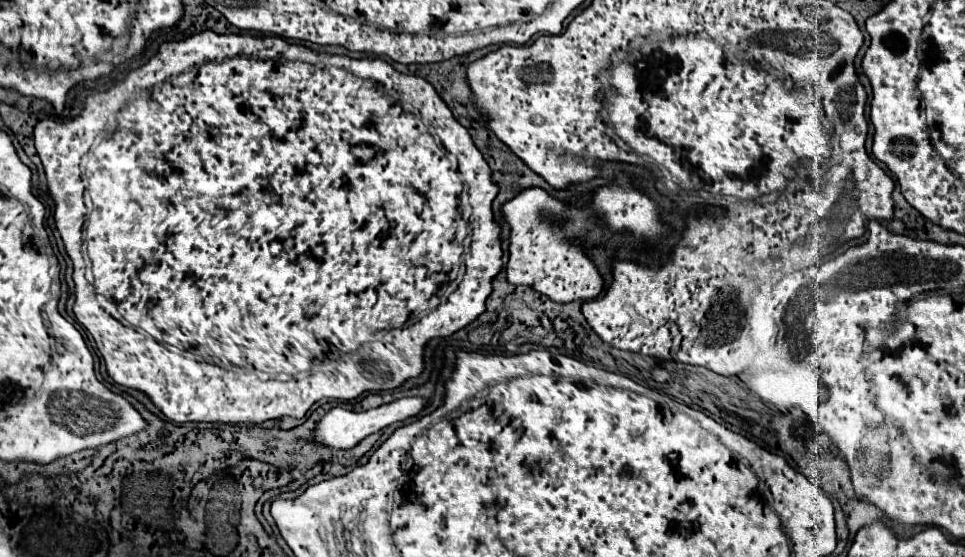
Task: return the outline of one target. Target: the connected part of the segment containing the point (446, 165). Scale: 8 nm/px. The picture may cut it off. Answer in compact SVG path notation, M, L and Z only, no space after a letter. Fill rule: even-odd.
M203 31L203 33L197 33L197 35L193 35L193 37L187 37L187 39L183 39L183 41L177 41L177 43L165 43L165 45L161 45L161 47L159 47L159 53L157 53L157 55L155 55L155 57L153 57L153 59L151 59L151 61L147 61L147 63L145 63L145 65L143 65L143 67L139 67L139 69L135 69L135 71L131 71L131 73L129 73L129 75L127 75L127 77L125 77L125 79L123 79L123 81L121 81L121 83L119 83L119 85L115 85L115 87L113 87L113 89L109 89L109 91L107 91L107 93L97 93L97 95L91 95L91 97L87 97L87 101L85 101L85 109L83 109L83 113L81 113L81 115L79 115L79 117L75 117L75 119L73 119L73 121L67 121L67 122L63 122L63 121L59 121L59 120L52 120L52 118L49 118L49 117L47 117L47 118L43 118L43 119L41 119L41 120L39 120L39 121L38 121L38 122L37 122L37 125L35 125L35 131L33 131L33 133L35 133L35 149L37 149L37 153L39 153L39 157L41 157L41 161L43 161L43 167L45 167L45 175L47 175L47 185L49 185L49 193L51 193L51 195L53 195L53 199L55 199L55 223L57 223L57 229L59 229L59 233L61 233L61 237L63 237L63 241L65 241L65 249L67 249L67 253L69 253L69 257L71 257L71 259L73 259L73 265L75 265L75 273L73 273L73 279L75 279L75 287L77 287L77 293L75 293L75 295L77 295L77 301L75 301L75 307L73 307L73 311L75 311L75 317L77 317L77 321L79 321L79 323L81 323L81 325L83 325L83 327L85 327L85 329L87 329L87 331L89 331L89 333L91 333L91 335L93 335L93 339L95 339L95 345L97 345L97 349L99 349L99 353L101 353L101 357L103 357L103 361L105 361L105 365L107 365L107 373L109 373L109 375L111 375L111 377L113 377L113 381L115 381L115 383L119 383L119 385L125 385L125 387L129 387L129 389L139 389L139 391L143 391L143 393L147 393L147 395L149 395L149 397L151 397L151 401L153 401L153 403L155 403L155 405L157 405L157 407L159 407L159 409L161 409L161 411L163 411L163 413L165 413L165 415L167 415L167 417L169 417L169 419L171 419L171 421L177 421L177 423L185 423L185 421L221 421L221 423L243 423L243 422L246 422L246 423L263 423L263 422L265 422L265 421L267 421L267 420L277 420L277 419L280 419L280 418L281 418L281 417L283 417L283 415L291 415L291 417L303 417L303 415L305 415L305 413L307 413L307 411L309 411L309 407L311 407L311 405L313 405L313 403L315 403L315 401L319 401L319 399L341 399L341 401L349 401L349 399L355 399L355 397L359 397L359 395L363 395L363 393L367 393L367 391L389 391L389 389L395 389L395 387L399 387L399 385L401 385L401 383L403 383L403 381L405 381L405 379L409 379L409 377L417 377L417 375L419 375L419 373L421 373L421 369L423 369L423 363L421 363L421 357L423 357L423 345L425 345L425 343L427 343L427 341L429 341L429 339L431 339L431 337L445 337L445 335L453 335L453 333L455 333L455 331L457 331L457 329L459 329L459 327L465 327L465 325L469 325L469 323L471 323L471 321L473 321L473 319L477 319L477 317L479 317L479 315L481 315L481 313L483 313L483 311L485 311L485 299L487 299L487 297L489 297L489 293L491 293L491 281L493 281L493 277L495 277L495 275L497 275L497 273L499 273L499 271L501 271L501 255L503 255L503 251L501 251L501 238L500 238L500 226L499 226L499 224L498 224L498 223L497 223L497 222L496 222L496 221L495 221L495 220L494 220L494 217L493 217L493 213L492 213L492 202L493 202L493 199L495 199L495 195L497 195L497 191L499 191L499 189L497 189L497 185L495 185L495 183L493 183L493 181L491 181L491 169L489 169L489 165L487 165L487 163L485 163L485 159L483 159L483 157L481 157L481 153L479 153L479 149L477 149L477 147L475 147L475 143L473 143L473 141L471 141L471 135L469 135L469 133L467 133L467 129L465 129L465 127L463 127L463 125L459 125L459 123L457 123L457 121L455 121L455 117L453 117L453 113L451 113L451 109L449 109L449 107L447 107L447 105L445 105L445 101L443 101L443 99L441 99L441 97L439 97L439 95L437 95L437 93L435 93L435 89L433 89L433 87L431 87L431 85L429 85L429 83L427 83L427 81L425 81L425 79L421 79L421 77L415 77L415 75L403 75L403 73L399 73L399 71L395 71L395 69L393 69L393 67L391 67L391 65L389 65L389 63L383 63L383 61L381 61L381 59L351 59L351 57L345 57L345 55L327 55L327 53L315 53L315 51L311 51L311 49L309 49L309 47L303 47L303 45L289 45L289 43L287 43L287 41L283 41L283 39L279 39L279 37L263 37L263 39L255 39L255 37L249 37L249 35L217 35L217 33L213 33L213 31ZM469 225L471 225L471 245L469 245L469 253L467 253L467 257L465 257L465 259L463 259L463 265L465 265L465 273L463 273L463 279L461 279L461 281L459 281L459 283L457 283L457 287L455 287L455 291L451 291L451 293L449 293L449 295L447 295L447 297L445 297L445 299L443 299L443 301L441 301L441 295L443 295L443 293L445 293L445 285L447 285L447 283L449 283L449 281L453 281L453 279L455 279L455 277L457 277L457 271L459 271L459 263L461 263L461 255L463 255L463 251L465 251L465 247L463 247L463 239L467 239L467 227L469 227ZM86 229L87 229L87 253L89 253L89 259L90 259L90 257L91 257L91 261L93 261L93 275L95 275L95 287L93 287L93 285L91 285L91 283L89 283L89 281L87 281L87 279L85 279L85 259L83 259L83 253L79 253L79 245L81 245L81 243L83 243L83 241L85 241L85 242L86 242ZM377 327L381 327L381 329L387 329L387 327L391 327L391 329L387 329L387 331L383 331L383 335L379 335L379 333L377 333L377 339L375 339L375 329L377 329Z

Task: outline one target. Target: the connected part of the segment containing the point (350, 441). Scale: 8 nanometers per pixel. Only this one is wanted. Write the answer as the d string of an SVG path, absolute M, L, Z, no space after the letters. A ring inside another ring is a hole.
M405 397L405 399L397 399L397 401L391 401L391 403L385 403L385 405L379 405L375 409L369 409L369 411L347 411L343 407L333 407L327 415L323 415L317 423L315 423L315 429L313 429L313 445L321 445L321 447L329 447L329 449L353 449L361 439L365 439L367 435L391 425L391 423L397 423L397 421L403 421L411 415L417 415L423 405L427 401L421 399L421 397Z

